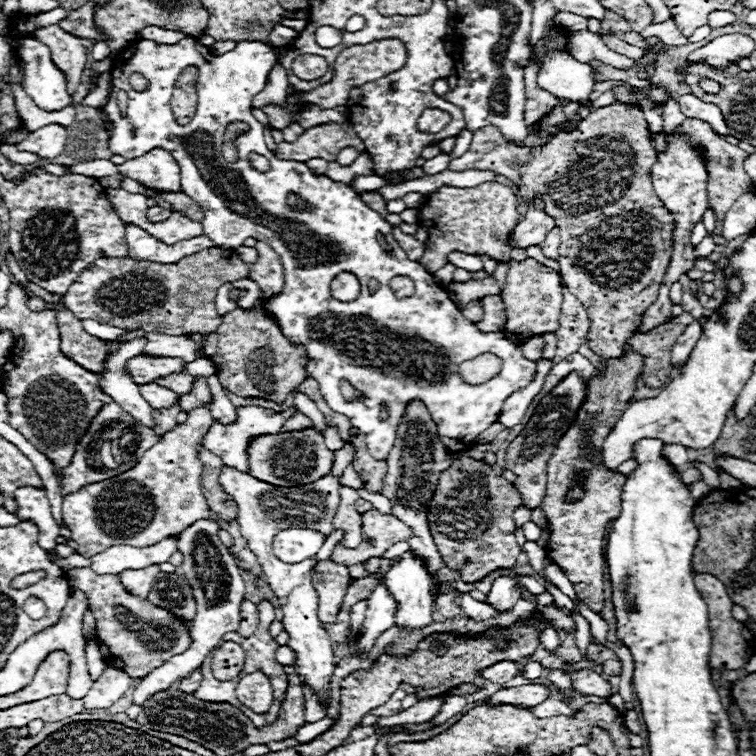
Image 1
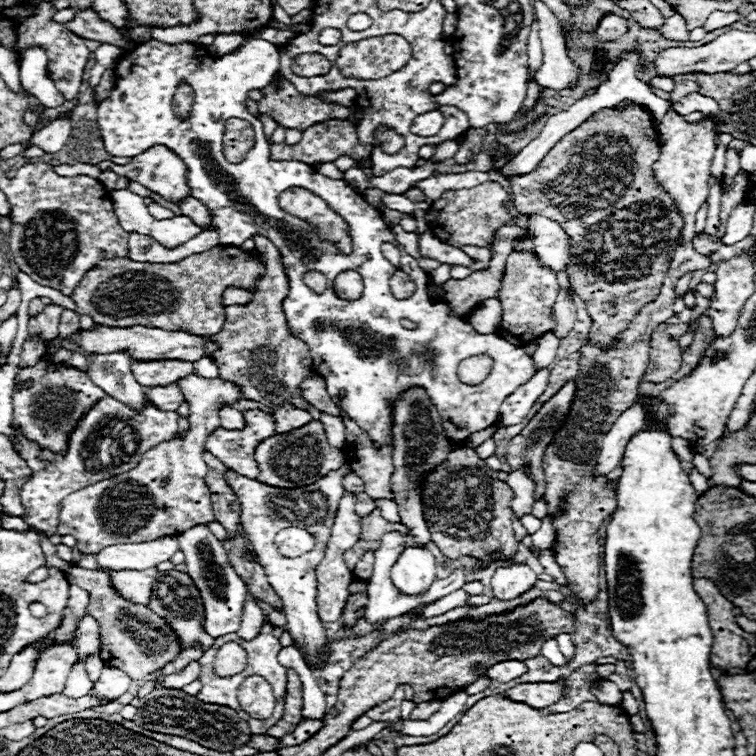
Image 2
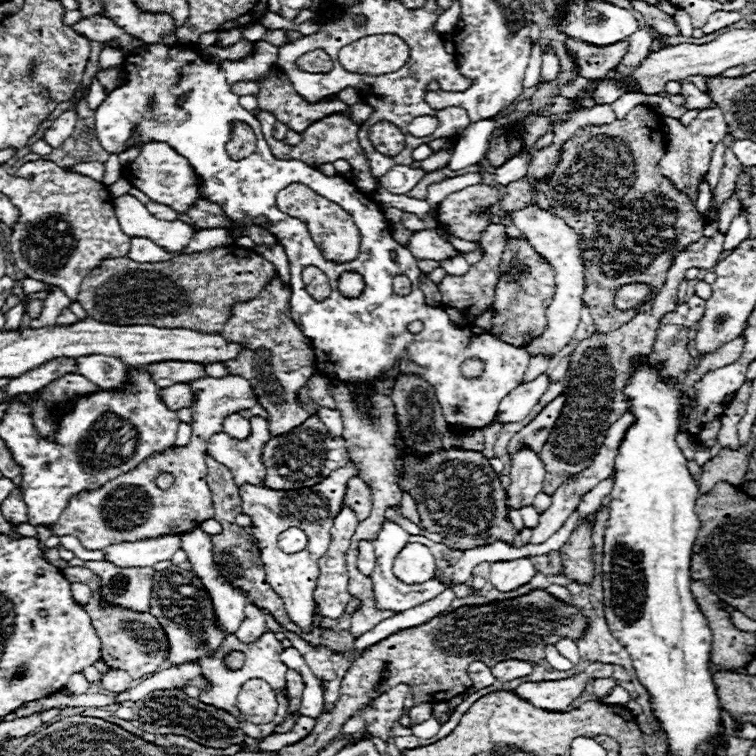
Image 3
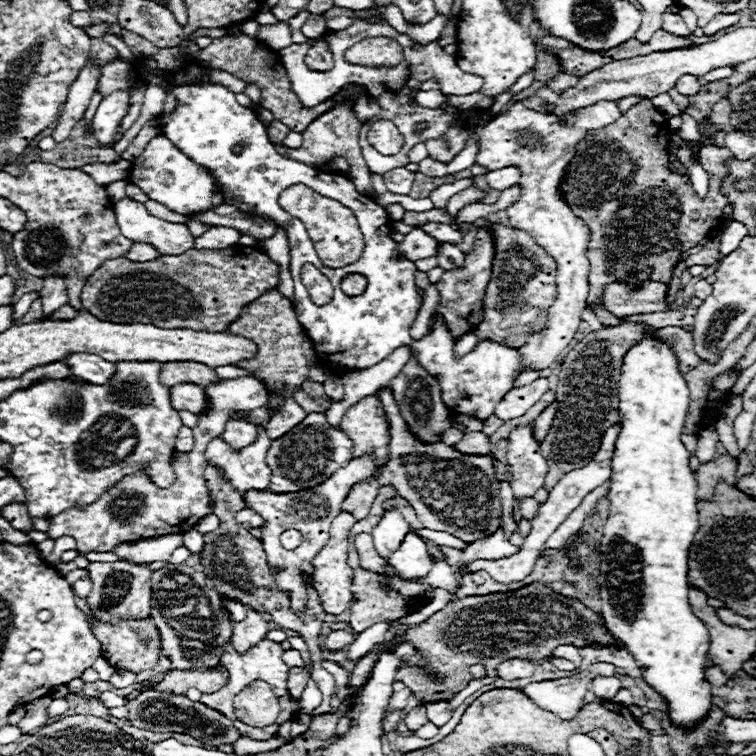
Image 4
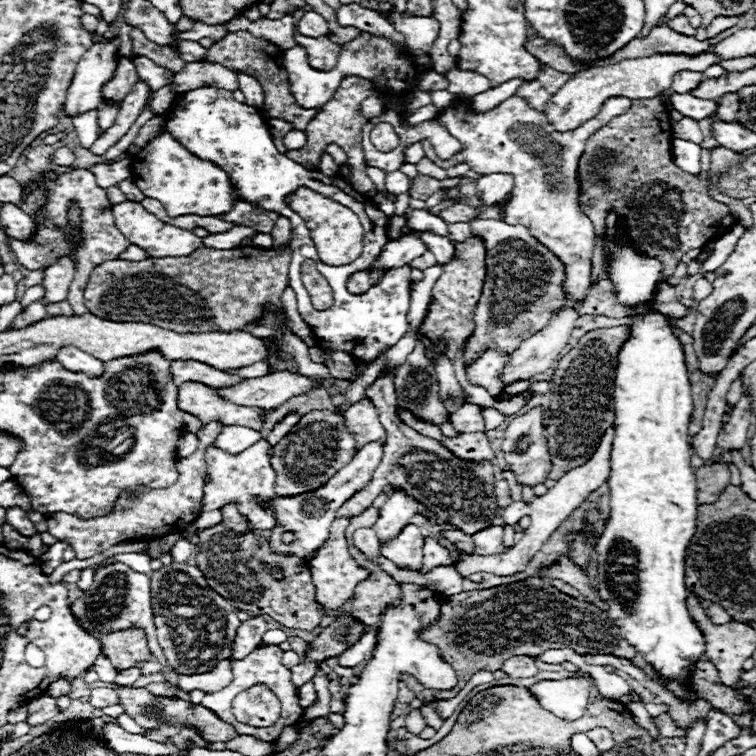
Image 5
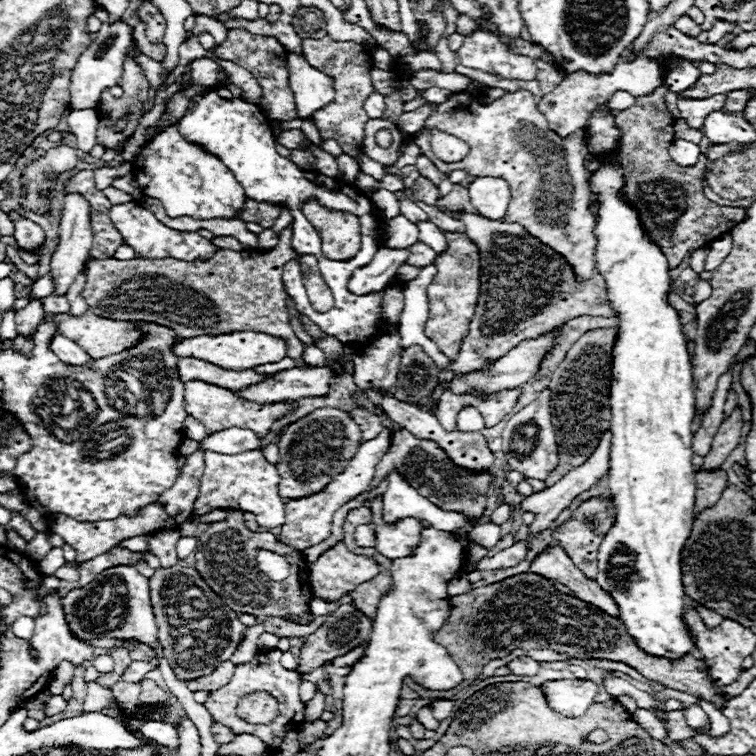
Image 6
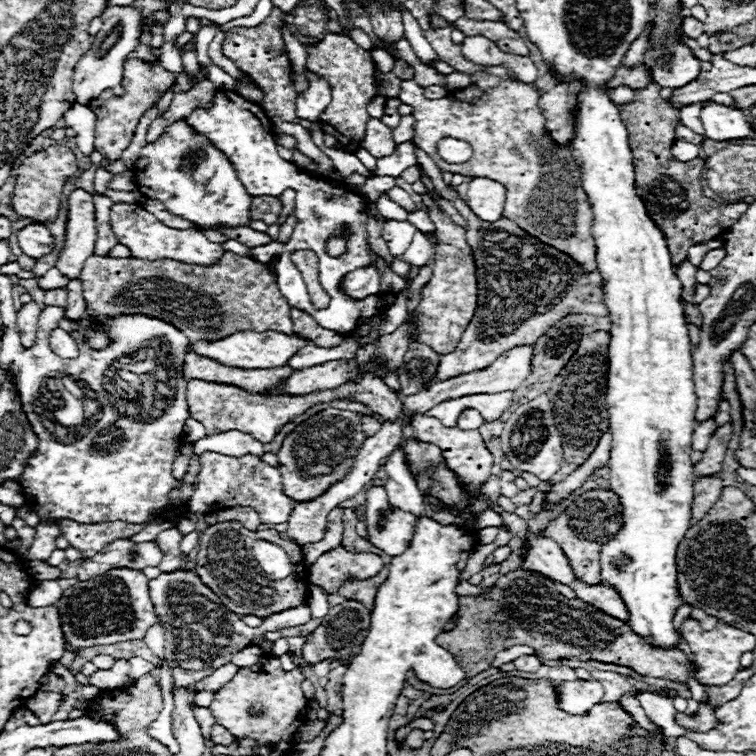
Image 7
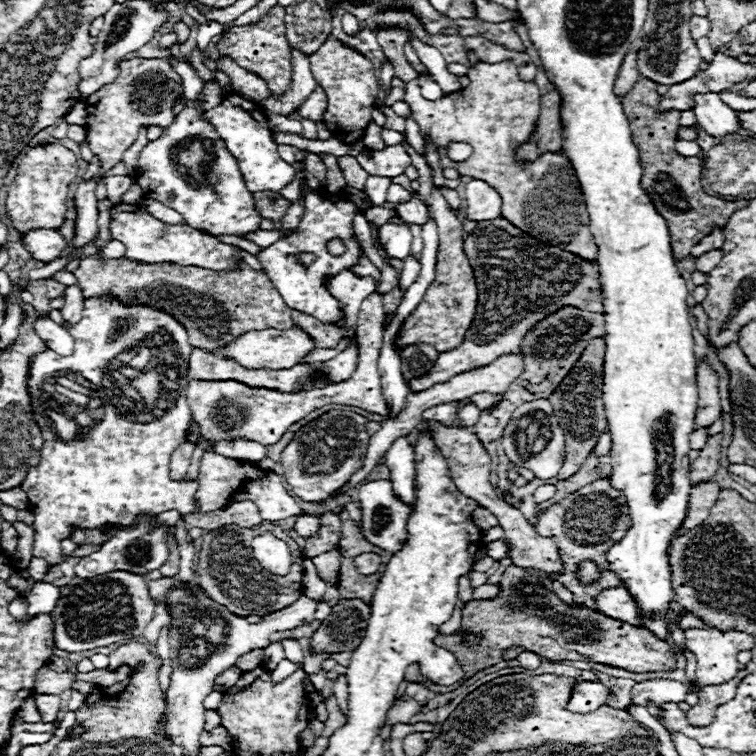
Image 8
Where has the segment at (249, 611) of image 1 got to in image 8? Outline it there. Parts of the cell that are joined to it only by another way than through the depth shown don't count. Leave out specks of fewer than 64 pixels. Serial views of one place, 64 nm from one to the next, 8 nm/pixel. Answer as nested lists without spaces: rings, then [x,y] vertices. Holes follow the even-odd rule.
[[[256,648],[254,652],[248,652],[236,666],[242,672],[250,672],[250,670],[254,670],[254,668],[258,668],[262,664],[262,658],[264,658],[264,650],[262,648]]]

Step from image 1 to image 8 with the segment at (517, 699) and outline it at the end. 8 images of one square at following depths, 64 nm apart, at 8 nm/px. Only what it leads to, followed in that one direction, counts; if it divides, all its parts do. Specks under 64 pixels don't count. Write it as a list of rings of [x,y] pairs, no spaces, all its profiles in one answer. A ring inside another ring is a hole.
[[[578,682],[572,692],[572,698],[568,702],[568,708],[572,712],[580,712],[580,714],[594,712],[600,706],[608,704],[608,696],[610,696],[610,692],[602,682]]]

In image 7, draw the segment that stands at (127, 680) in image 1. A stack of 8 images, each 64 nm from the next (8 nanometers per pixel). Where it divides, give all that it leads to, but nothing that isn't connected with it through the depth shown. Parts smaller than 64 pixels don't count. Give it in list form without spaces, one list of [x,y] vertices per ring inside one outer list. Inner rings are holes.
[[[130,658],[130,680],[136,680],[140,676],[144,676],[146,672],[150,672],[154,668],[152,662],[144,660],[144,658]]]

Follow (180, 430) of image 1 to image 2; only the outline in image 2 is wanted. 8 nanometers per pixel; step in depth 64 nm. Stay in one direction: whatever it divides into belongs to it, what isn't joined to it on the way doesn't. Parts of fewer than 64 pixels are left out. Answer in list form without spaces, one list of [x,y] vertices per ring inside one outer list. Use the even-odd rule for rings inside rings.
[[[186,376],[176,382],[182,392],[186,392],[188,404],[194,410],[194,416],[188,416],[190,420],[190,430],[184,438],[174,438],[166,444],[158,444],[158,448],[152,448],[146,452],[140,460],[140,464],[124,474],[118,474],[114,478],[102,480],[98,484],[86,486],[70,496],[66,496],[60,512],[60,522],[58,522],[58,534],[72,534],[78,540],[78,550],[84,554],[98,554],[102,548],[112,546],[112,544],[124,544],[124,542],[146,542],[146,540],[156,540],[160,536],[176,536],[186,532],[188,528],[196,524],[206,524],[214,520],[212,514],[212,502],[210,502],[210,490],[206,486],[206,472],[208,466],[202,460],[204,456],[204,444],[210,432],[220,428],[220,408],[222,406],[234,406],[234,402],[244,400],[242,390],[238,384],[232,384],[222,378],[202,378],[202,376]],[[162,478],[168,478],[168,486],[162,486]]]

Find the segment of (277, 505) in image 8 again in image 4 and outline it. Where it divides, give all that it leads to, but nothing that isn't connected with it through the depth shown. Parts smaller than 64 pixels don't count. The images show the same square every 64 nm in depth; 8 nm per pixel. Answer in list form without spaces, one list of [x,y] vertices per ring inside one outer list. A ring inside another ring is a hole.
[[[258,426],[254,444],[242,450],[232,450],[222,438],[214,438],[204,454],[208,464],[216,466],[236,492],[244,494],[246,490],[268,490],[272,478],[272,470],[266,464],[268,448],[270,438],[266,436],[266,430]],[[242,508],[238,512],[238,522],[244,524],[244,528],[262,528],[264,526],[264,518],[258,512],[254,512],[252,508]]]

